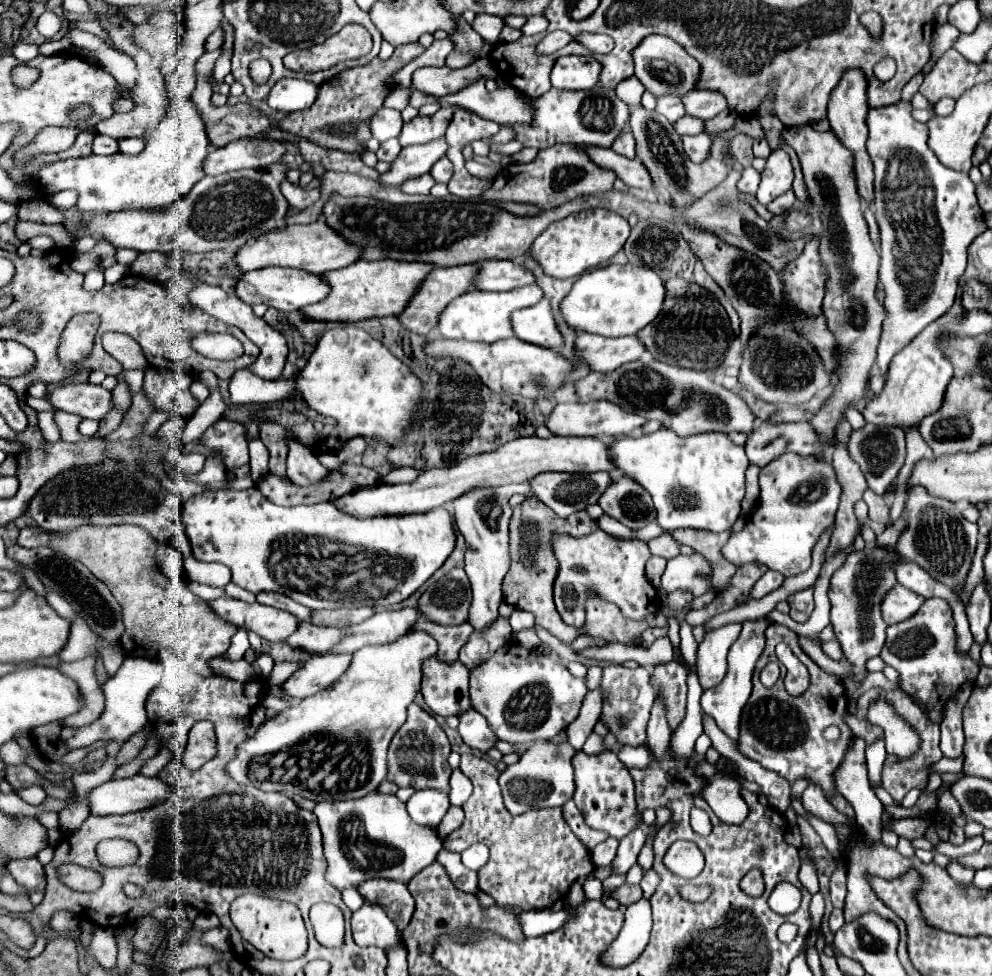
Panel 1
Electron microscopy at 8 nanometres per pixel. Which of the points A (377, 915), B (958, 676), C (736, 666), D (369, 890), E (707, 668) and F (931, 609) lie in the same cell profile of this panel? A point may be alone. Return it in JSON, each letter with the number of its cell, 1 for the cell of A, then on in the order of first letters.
{"A":1,"B":2,"C":3,"D":4,"E":5,"F":2}

